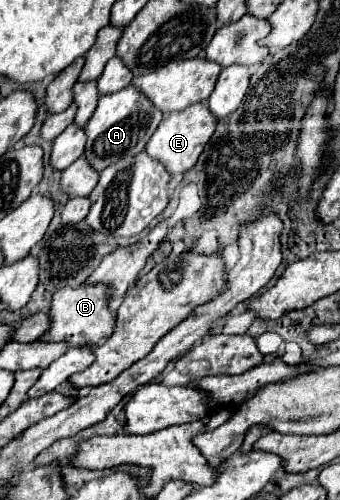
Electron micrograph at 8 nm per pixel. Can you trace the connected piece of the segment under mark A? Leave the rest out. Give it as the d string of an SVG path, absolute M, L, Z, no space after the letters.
M128 85L118 93L100 97L96 111L92 113L90 121L84 125L86 161L92 165L94 171L100 173L106 167L114 165L116 161L120 161L122 157L138 155L144 149L146 141L152 137L154 129L160 125L160 121L162 121L162 113L158 113L158 109L154 109L154 105L146 101L146 97L138 95L138 89L134 89L132 85Z

